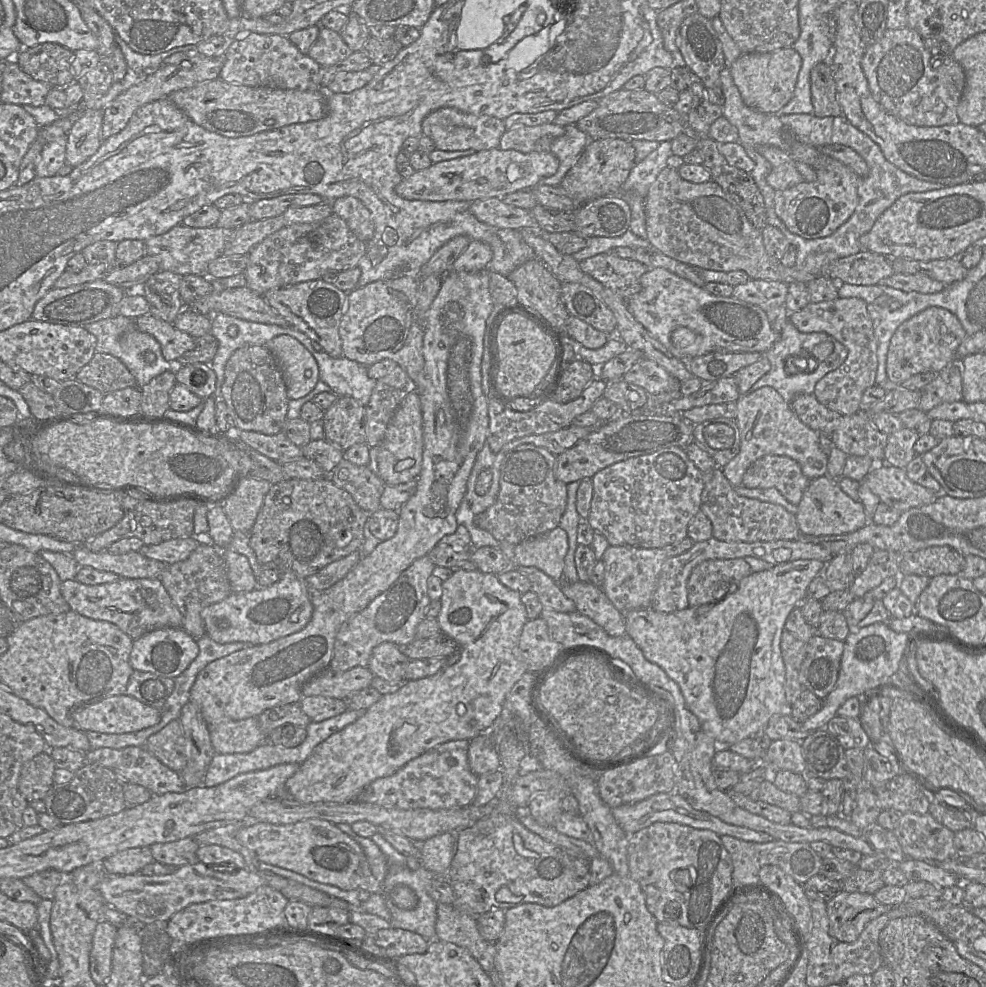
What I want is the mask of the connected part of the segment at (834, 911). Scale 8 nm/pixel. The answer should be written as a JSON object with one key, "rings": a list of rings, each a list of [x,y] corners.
{"rings":[[[842,890],[827,903],[830,934],[840,942],[852,943],[868,923],[887,910],[873,895]]]}

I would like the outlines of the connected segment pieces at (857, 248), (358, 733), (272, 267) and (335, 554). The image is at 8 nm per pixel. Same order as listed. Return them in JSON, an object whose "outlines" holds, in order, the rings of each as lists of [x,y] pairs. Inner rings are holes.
{"outlines":[[[[841,113],[833,118],[832,143],[843,144],[855,149],[868,165],[869,173],[862,177],[858,185],[859,202],[851,217],[833,234],[817,239],[803,238],[786,229],[780,230],[791,245],[797,248],[795,268],[821,274],[821,268],[832,261],[867,251],[860,243],[860,238],[868,233],[879,216],[887,210],[898,198],[912,192],[926,192],[941,188],[940,185],[918,179],[891,163],[885,156],[880,145],[870,135],[854,126]]],[[[455,569],[453,575],[442,583],[442,596],[440,598],[441,609],[437,620],[441,632],[447,634],[454,639],[459,645],[455,655],[446,660],[446,665],[435,675],[421,678],[418,680],[404,681],[401,688],[390,694],[382,695],[381,698],[372,706],[370,706],[363,716],[355,722],[347,725],[339,732],[332,734],[326,740],[318,744],[311,755],[299,764],[298,770],[285,783],[285,788],[290,797],[300,803],[316,803],[316,802],[336,802],[344,803],[356,801],[356,798],[376,779],[387,777],[402,768],[409,761],[419,757],[428,750],[453,740],[471,740],[480,735],[483,730],[493,725],[496,718],[501,714],[508,693],[511,691],[515,683],[528,671],[527,665],[522,661],[522,654],[519,649],[519,640],[524,624],[529,620],[526,608],[521,601],[521,595],[517,591],[513,591],[503,585],[498,576],[491,573],[484,573],[479,570],[468,571],[463,569]]],[[[332,214],[317,224],[293,224],[266,237],[254,246],[249,253],[244,270],[246,286],[263,296],[267,291],[321,279],[328,271],[343,271],[358,265],[366,250],[366,243],[360,240],[347,223]],[[317,226],[328,229],[326,239],[316,231]]],[[[328,475],[319,479],[286,479],[272,484],[266,494],[249,532],[249,544],[262,567],[306,580],[328,564],[359,551],[369,516]]]]}

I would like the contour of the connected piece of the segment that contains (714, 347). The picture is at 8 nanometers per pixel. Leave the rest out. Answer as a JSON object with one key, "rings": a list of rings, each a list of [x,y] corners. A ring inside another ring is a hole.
{"rings":[[[664,268],[649,269],[641,276],[640,283],[641,290],[627,300],[629,311],[650,335],[678,358],[690,359],[714,351],[764,353],[778,339],[766,312],[756,305],[733,296],[711,294]],[[680,326],[700,335],[693,345],[684,349],[678,349],[670,338],[672,331]]]}

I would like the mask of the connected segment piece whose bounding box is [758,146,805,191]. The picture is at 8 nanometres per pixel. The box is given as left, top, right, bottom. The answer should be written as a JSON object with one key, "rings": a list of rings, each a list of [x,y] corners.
{"rings":[[[761,146],[758,147],[758,152],[772,166],[767,182],[775,191],[783,191],[805,181],[796,168],[794,158],[785,148]]]}

